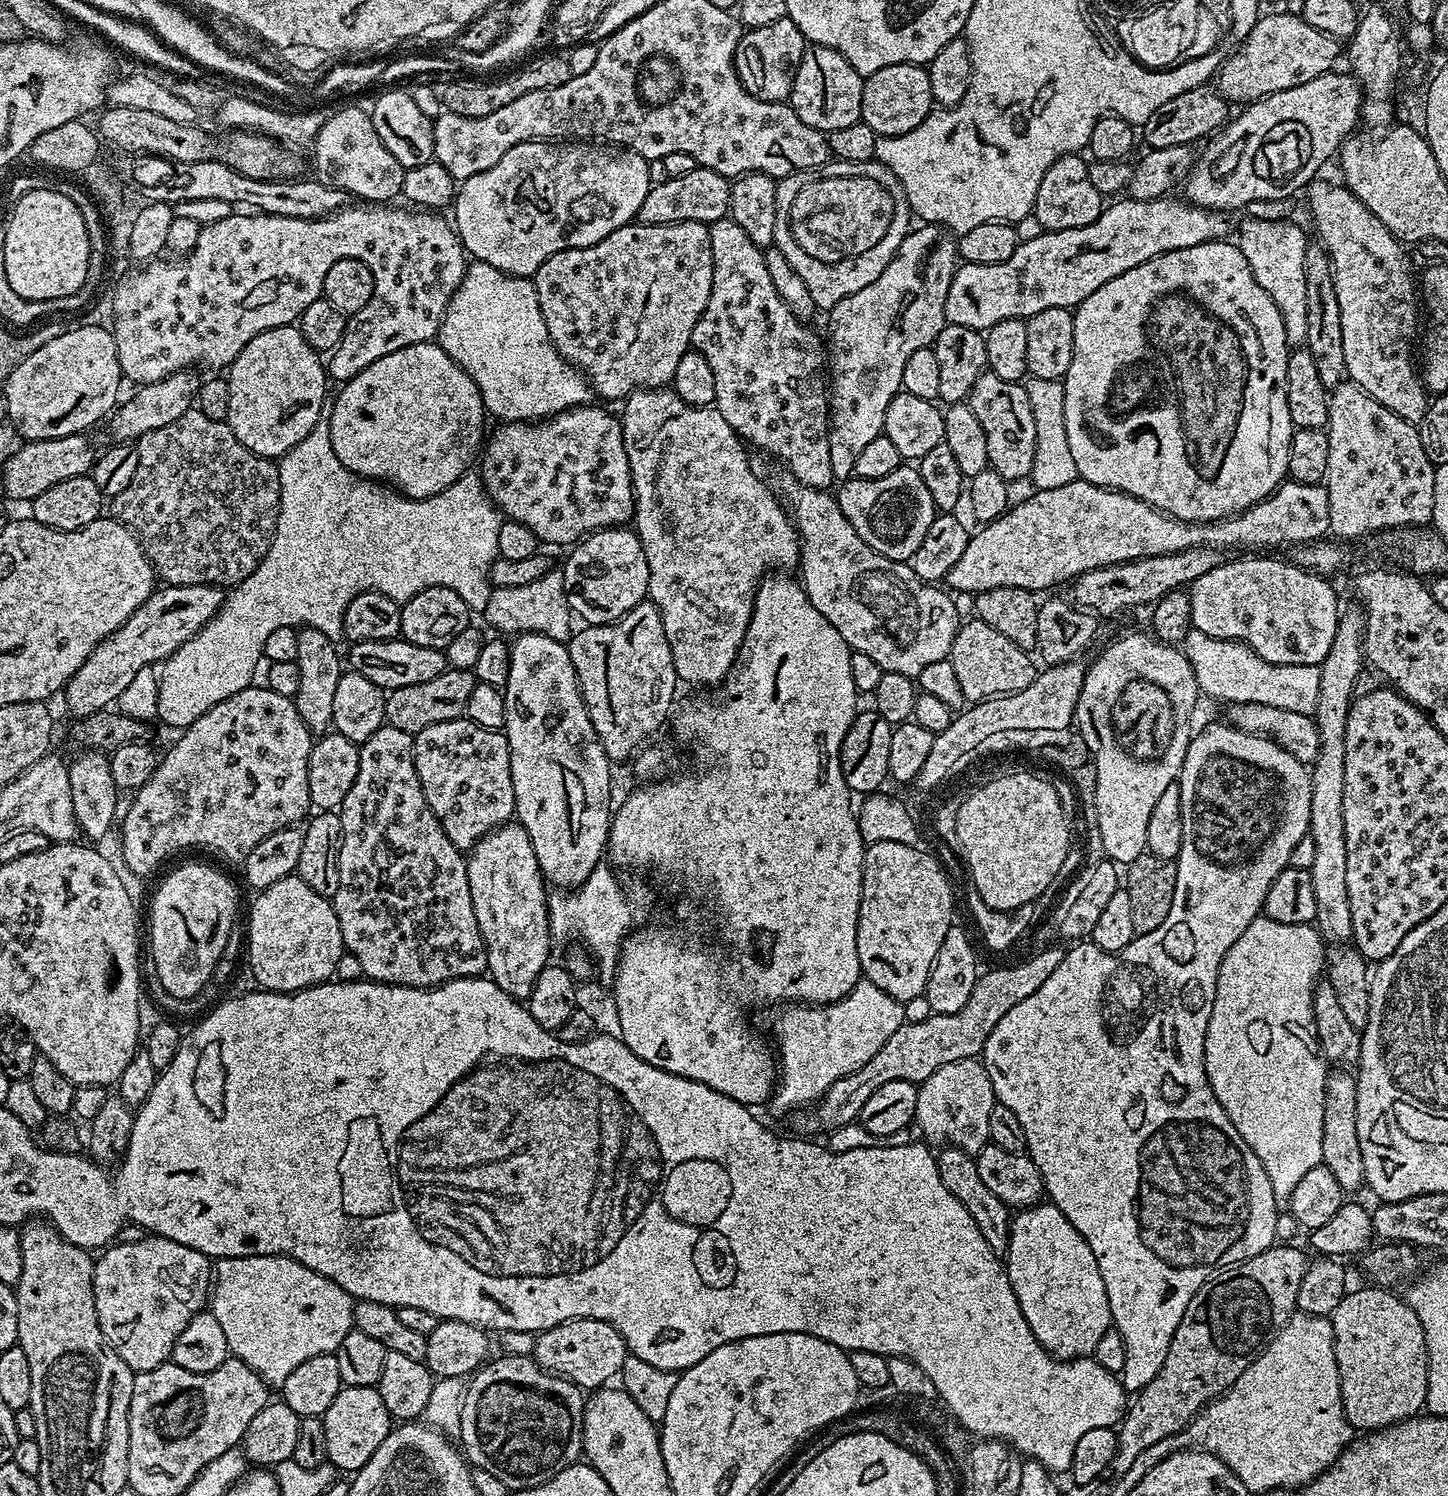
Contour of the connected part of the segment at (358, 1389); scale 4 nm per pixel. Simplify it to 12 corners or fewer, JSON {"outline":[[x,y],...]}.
{"outline":[[344,1386],[322,1417],[333,1469],[355,1474],[394,1427],[379,1387]]}

